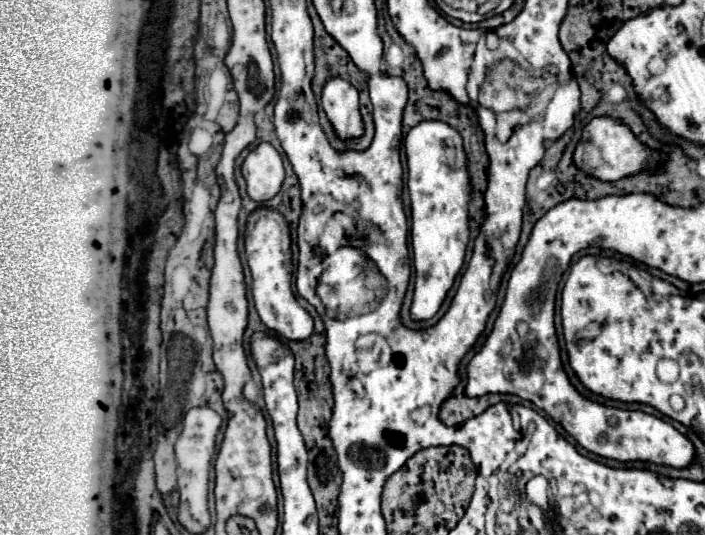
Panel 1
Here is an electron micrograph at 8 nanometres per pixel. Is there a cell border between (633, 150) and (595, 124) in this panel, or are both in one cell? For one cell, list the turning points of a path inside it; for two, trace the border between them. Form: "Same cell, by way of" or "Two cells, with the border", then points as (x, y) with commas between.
Same cell, by way of (608, 142)

